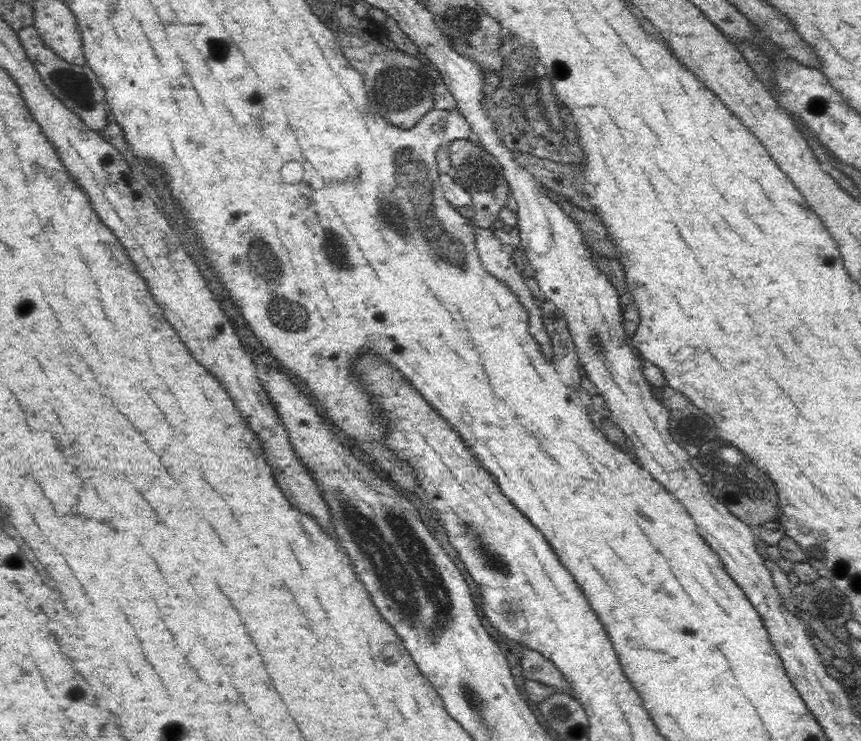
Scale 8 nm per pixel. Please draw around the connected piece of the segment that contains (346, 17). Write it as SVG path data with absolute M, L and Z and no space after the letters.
M336 5L339 29L336 32L340 48L348 62L356 69L368 91L371 107L393 126L408 130L434 108L434 81L418 59L401 51L386 31L368 16L359 18L351 5Z

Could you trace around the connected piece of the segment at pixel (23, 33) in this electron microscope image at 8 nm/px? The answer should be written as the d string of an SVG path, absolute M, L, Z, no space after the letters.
M34 26L22 28L16 34L26 51L26 57L34 63L34 68L40 73L43 83L51 93L71 111L74 111L88 128L96 131L106 128L108 101L105 98L104 87L100 84L96 73L87 64L80 66L60 58L52 49L44 45L42 37Z

